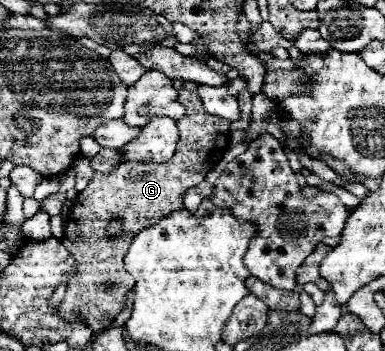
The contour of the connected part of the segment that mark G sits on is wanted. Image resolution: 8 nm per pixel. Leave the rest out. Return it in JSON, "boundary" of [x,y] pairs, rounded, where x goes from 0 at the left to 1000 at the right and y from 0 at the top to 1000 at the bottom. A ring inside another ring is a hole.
{"boundary":[[[468,256],[468,291],[483,302],[483,330],[462,342],[468,370],[468,405],[457,422],[457,439],[431,467],[384,467],[384,462],[317,462],[306,479],[296,479],[281,496],[244,490],[234,524],[223,541],[213,541],[182,598],[182,621],[171,632],[161,695],[171,712],[192,729],[192,781],[182,781],[171,849],[156,866],[151,895],[187,917],[197,906],[213,906],[223,929],[260,952],[291,923],[301,895],[312,889],[312,872],[322,860],[322,838],[348,815],[343,781],[322,769],[322,701],[317,689],[286,684],[275,672],[275,632],[291,615],[317,621],[332,632],[338,621],[353,621],[358,655],[369,655],[369,632],[384,644],[416,632],[416,621],[436,615],[452,598],[473,598],[473,558],[478,547],[525,519],[535,507],[535,490],[561,467],[566,444],[582,439],[592,422],[592,382],[597,382],[597,348],[582,348],[582,336],[561,336],[540,325],[525,302],[525,285],[514,262]],[[270,809],[296,809],[296,838],[270,832]]]}

